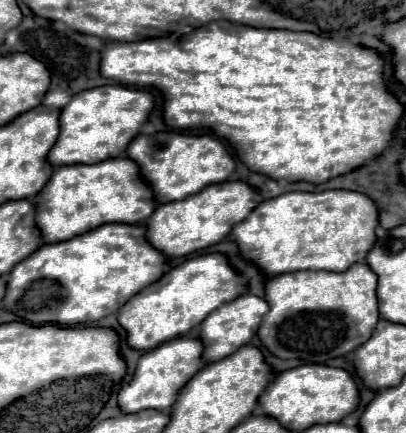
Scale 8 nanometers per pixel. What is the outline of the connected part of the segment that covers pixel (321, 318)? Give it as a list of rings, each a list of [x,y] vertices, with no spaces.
[[[364,262],[350,266],[350,270],[342,274],[324,272],[324,270],[302,270],[274,276],[266,282],[266,304],[268,312],[262,318],[262,326],[258,326],[258,338],[266,346],[266,350],[282,360],[300,360],[302,364],[324,364],[326,360],[346,356],[354,348],[358,348],[366,338],[370,338],[376,322],[378,322],[378,300],[376,300],[378,278]]]

